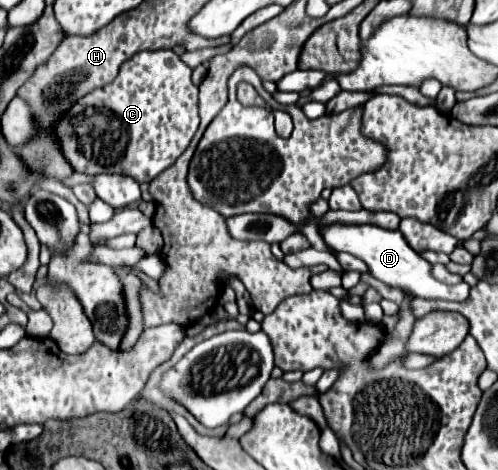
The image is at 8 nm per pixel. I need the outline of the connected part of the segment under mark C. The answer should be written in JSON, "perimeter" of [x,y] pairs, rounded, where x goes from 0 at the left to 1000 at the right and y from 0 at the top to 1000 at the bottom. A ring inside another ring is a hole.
{"perimeter":[[[303,106],[275,111],[267,123],[247,132],[239,162],[223,179],[191,187],[147,217],[102,281],[127,336],[147,353],[147,362],[183,374],[203,366],[255,370],[275,387],[303,387],[327,362],[347,353],[351,340],[376,319],[396,268],[396,183],[384,174],[384,145],[371,140],[347,106]]]}

